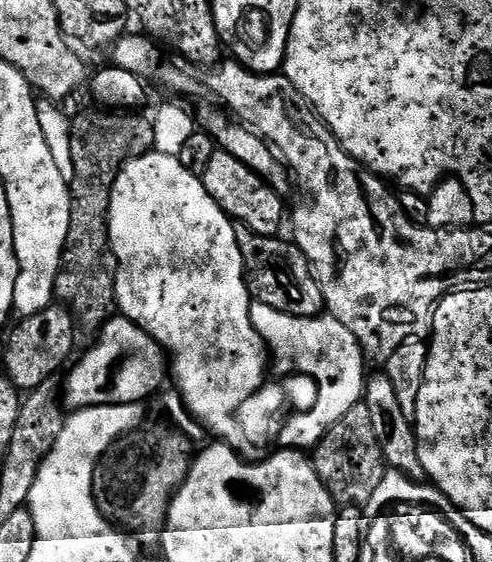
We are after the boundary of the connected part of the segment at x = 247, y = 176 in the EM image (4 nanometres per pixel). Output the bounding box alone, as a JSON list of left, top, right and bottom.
[202,149,283,237]

